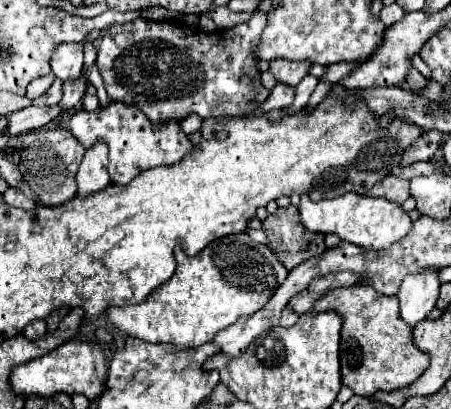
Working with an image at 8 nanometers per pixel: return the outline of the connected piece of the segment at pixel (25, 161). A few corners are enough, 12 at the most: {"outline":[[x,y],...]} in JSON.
{"outline":[[68,130],[24,134],[18,168],[42,206],[76,196],[84,148]]}

